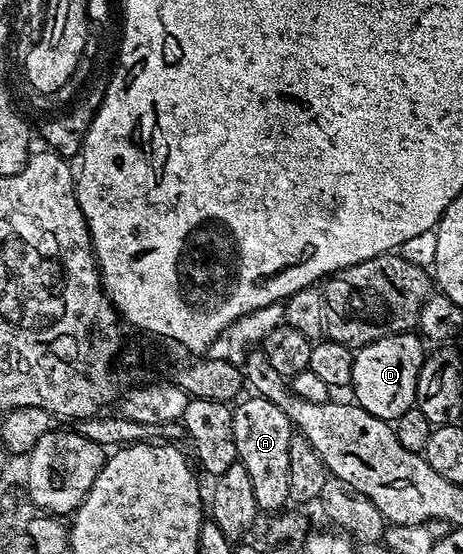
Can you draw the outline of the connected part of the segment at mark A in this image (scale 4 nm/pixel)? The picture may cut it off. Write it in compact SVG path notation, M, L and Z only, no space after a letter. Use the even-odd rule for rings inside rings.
M256 393L250 396L250 399L242 398L233 407L231 433L235 433L237 462L241 463L243 469L247 469L248 475L251 476L251 486L255 488L258 512L277 513L290 502L288 460L291 437L295 434L295 428L287 413L279 409L279 405L267 401Z

